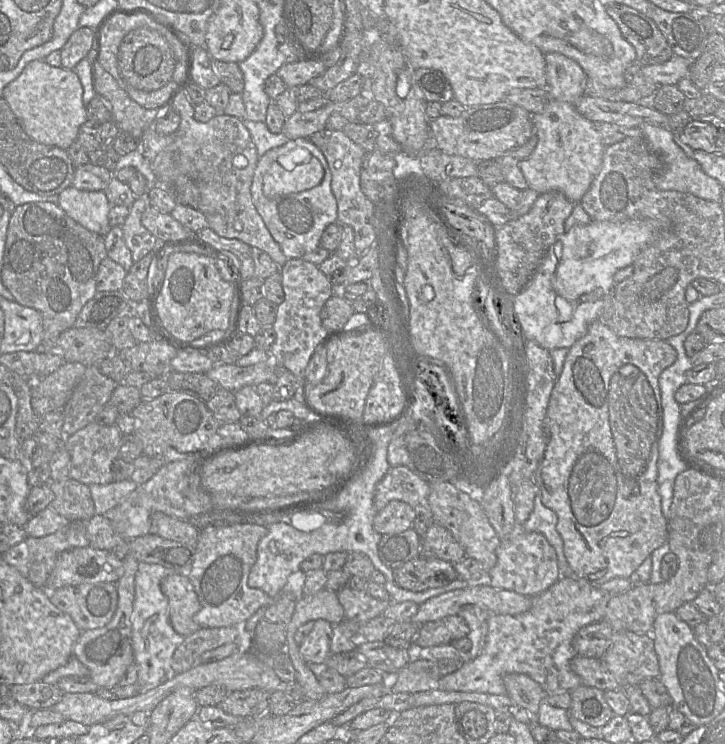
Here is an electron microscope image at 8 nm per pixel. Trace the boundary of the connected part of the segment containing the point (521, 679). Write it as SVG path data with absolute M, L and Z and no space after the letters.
M510 673L503 677L507 696L510 696L514 704L525 708L530 717L530 725L538 723L539 708L546 699L546 693L539 683L522 673Z

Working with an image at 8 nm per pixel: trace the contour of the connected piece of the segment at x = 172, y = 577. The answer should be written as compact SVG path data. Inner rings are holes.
M173 572L161 581L161 590L168 599L170 624L175 632L187 637L197 631L193 617L200 604L188 577Z

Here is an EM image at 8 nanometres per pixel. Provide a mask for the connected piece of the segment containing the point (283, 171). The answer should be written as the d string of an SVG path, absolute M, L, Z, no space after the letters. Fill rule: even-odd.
M314 157L304 169L271 166L263 180L263 193L266 197L298 193L318 186L324 177L320 161Z

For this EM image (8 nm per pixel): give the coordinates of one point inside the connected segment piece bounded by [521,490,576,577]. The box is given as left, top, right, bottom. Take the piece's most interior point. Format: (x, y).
(543, 520)

